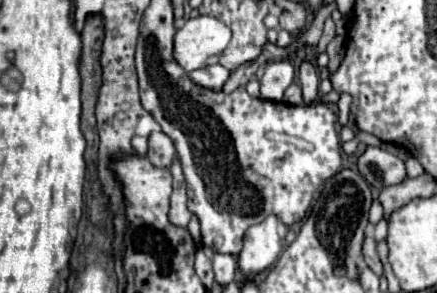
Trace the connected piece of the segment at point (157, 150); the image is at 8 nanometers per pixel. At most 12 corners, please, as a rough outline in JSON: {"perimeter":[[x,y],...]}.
{"perimeter":[[163,131],[149,135],[147,159],[169,167],[177,153]]}

